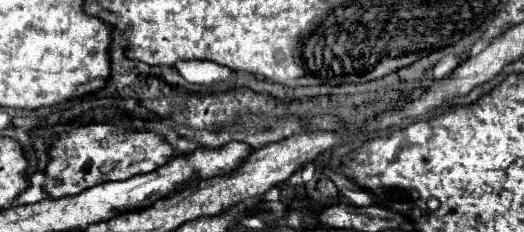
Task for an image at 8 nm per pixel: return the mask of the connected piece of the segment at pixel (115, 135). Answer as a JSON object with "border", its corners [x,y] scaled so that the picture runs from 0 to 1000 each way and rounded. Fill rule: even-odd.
{"border":[[[170,534],[143,552],[124,595],[113,595],[94,638],[94,672],[97,698],[86,724],[90,767],[82,784],[82,819],[97,853],[120,853],[193,784],[239,776],[258,750],[292,741],[326,672],[334,672],[334,655],[307,586],[292,569],[250,569],[216,534]]]}

